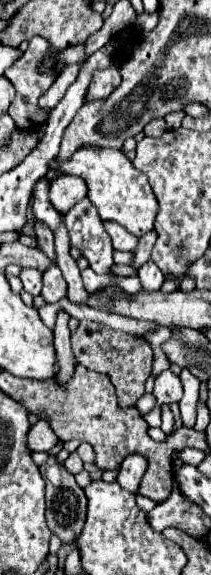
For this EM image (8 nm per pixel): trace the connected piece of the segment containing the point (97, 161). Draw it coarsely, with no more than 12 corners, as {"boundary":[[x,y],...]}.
{"boundary":[[77,149],[49,161],[87,183],[105,221],[153,229],[157,199],[121,149]]}

